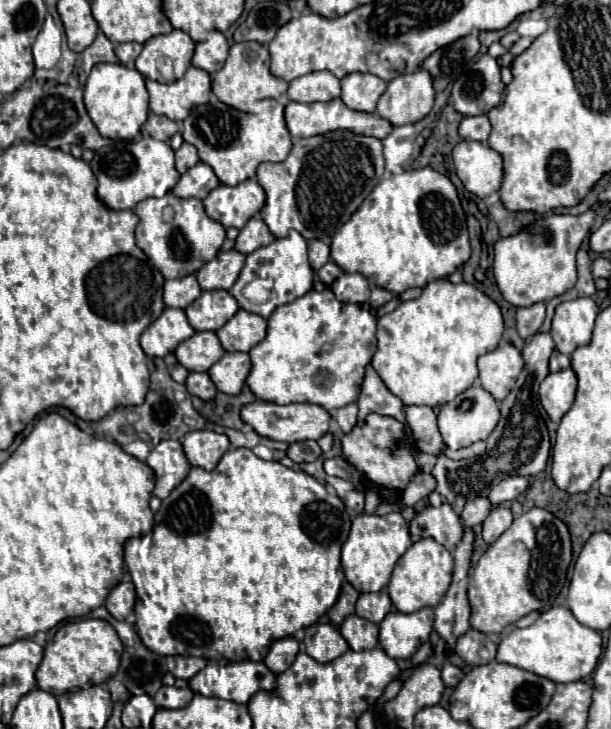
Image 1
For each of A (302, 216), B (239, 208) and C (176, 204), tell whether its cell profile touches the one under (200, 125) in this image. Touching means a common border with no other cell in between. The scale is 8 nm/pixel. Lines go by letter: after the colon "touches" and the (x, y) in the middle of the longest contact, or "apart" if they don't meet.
A: touches (274, 162)
B: touches (239, 183)
C: apart

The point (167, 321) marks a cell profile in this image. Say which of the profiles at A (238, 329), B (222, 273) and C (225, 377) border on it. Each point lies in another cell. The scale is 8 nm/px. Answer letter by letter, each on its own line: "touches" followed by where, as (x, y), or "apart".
A: apart
B: apart
C: apart

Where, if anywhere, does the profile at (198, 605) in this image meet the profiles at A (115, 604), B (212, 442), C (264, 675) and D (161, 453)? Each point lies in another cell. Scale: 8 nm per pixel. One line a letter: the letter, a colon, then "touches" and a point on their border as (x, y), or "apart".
A: touches (135, 594)
B: touches (215, 467)
C: touches (236, 660)
D: touches (178, 484)

